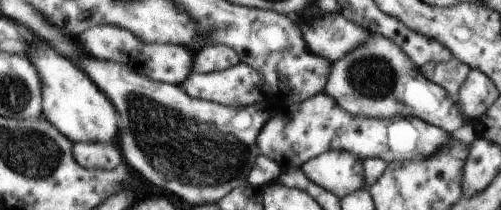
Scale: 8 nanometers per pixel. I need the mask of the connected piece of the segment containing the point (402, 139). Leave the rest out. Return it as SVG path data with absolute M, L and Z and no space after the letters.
M318 93L312 98L292 105L289 109L272 112L270 120L258 132L256 140L259 152L271 158L285 169L300 168L311 158L329 150L342 150L354 154L365 161L368 158L382 158L392 162L416 160L434 156L444 144L450 142L451 134L416 116L404 118L372 118L372 116L352 116L338 106L338 102L328 94Z

